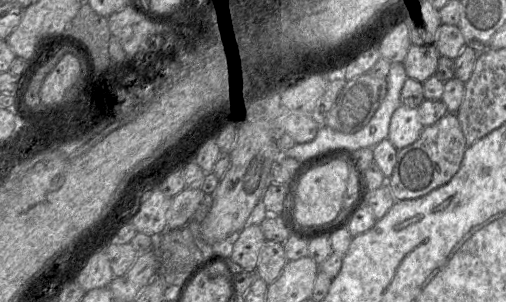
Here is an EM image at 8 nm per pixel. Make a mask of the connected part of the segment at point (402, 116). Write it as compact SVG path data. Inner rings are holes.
M401 104L392 114L388 139L396 149L402 149L414 143L423 128L417 107Z

